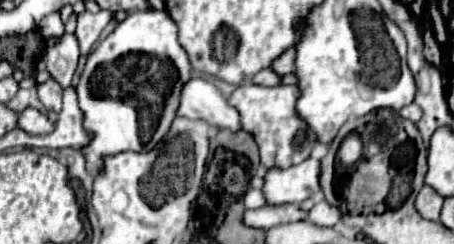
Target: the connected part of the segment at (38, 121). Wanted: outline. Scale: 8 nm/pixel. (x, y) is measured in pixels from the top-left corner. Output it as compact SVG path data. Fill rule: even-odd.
M25 108L17 114L17 128L21 128L27 134L49 134L49 132L53 132L53 124L49 122L49 118L35 108Z

